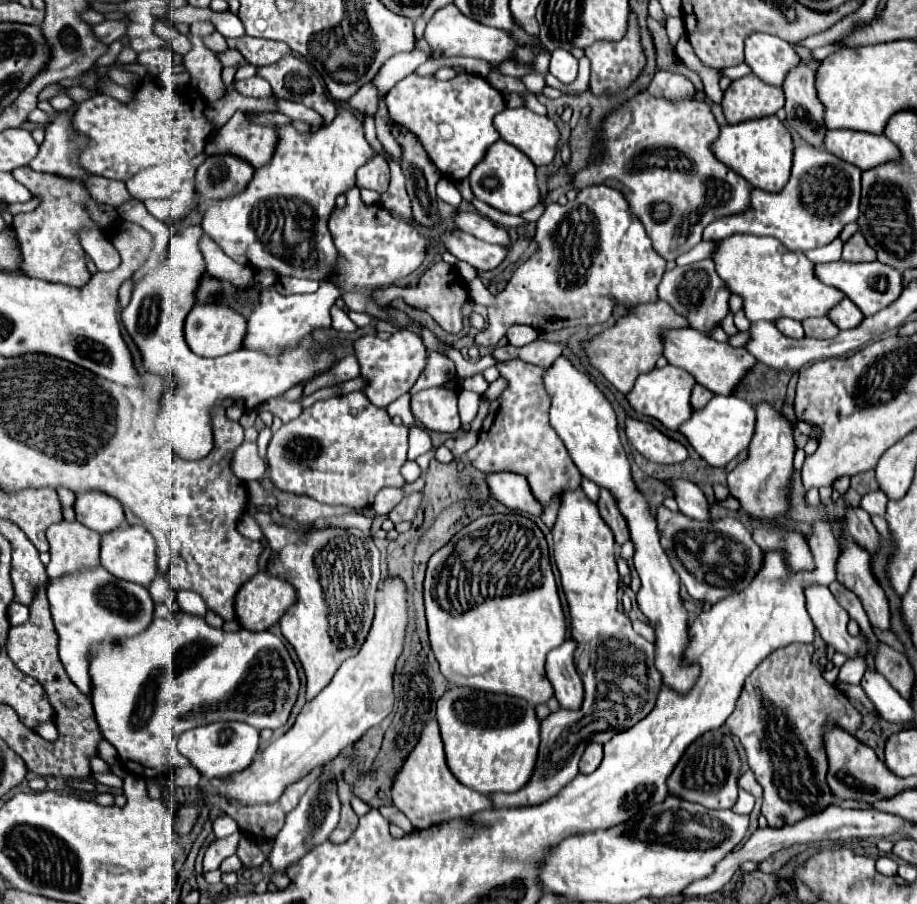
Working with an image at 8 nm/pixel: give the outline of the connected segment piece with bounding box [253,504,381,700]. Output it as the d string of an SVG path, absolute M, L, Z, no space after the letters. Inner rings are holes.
M269 504L259 506L253 518L259 522L271 550L279 554L273 562L269 562L269 570L273 574L281 574L283 578L287 578L297 590L297 604L287 610L287 614L281 618L279 624L285 640L295 648L297 658L305 670L307 700L311 700L331 682L341 662L357 654L361 644L365 642L365 636L371 628L371 620L375 612L375 592L381 578L381 552L373 542L373 538L363 534L361 530L327 528L327 530L315 530L311 534L297 534L293 530L277 526L271 520L271 510L273 506Z

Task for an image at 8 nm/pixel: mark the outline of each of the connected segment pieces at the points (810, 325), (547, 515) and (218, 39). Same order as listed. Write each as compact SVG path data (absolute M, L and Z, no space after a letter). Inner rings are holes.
M807 318L807 322L803 322L805 328L805 336L809 338L835 338L839 334L839 328L829 320L829 318Z
M555 496L551 500L549 506L544 510L544 513L542 515L543 522L550 529L555 524L555 520L557 518L557 513L558 513L558 510L559 510L559 506L560 506L559 498L557 496Z
M216 30L209 36L205 37L204 44L215 53L224 52L228 49L225 38Z

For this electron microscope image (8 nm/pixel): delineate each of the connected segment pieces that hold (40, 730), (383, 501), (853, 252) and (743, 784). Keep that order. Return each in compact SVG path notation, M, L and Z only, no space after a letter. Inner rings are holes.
M45 722L45 724L39 724L39 726L35 728L35 732L37 732L41 738L49 740L49 742L57 740L57 736L59 736L59 732L57 732L57 728L55 728L55 724L53 724L53 722Z
M396 487L381 489L373 502L373 509L377 515L387 515L404 497L403 490Z
M855 232L843 244L843 260L847 260L847 262L871 262L871 260L875 260L875 250L865 242L861 232Z
M751 770L745 772L745 774L741 774L741 778L739 778L739 788L751 792L755 798L761 798L761 794L763 794L763 790L761 790L761 786L755 782L755 776L751 774Z

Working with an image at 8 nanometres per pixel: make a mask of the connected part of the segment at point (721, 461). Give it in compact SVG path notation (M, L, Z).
M715 396L705 408L693 410L693 416L679 428L687 436L689 444L707 460L711 466L727 466L743 450L749 448L749 442L755 432L755 408L751 402L735 396Z

